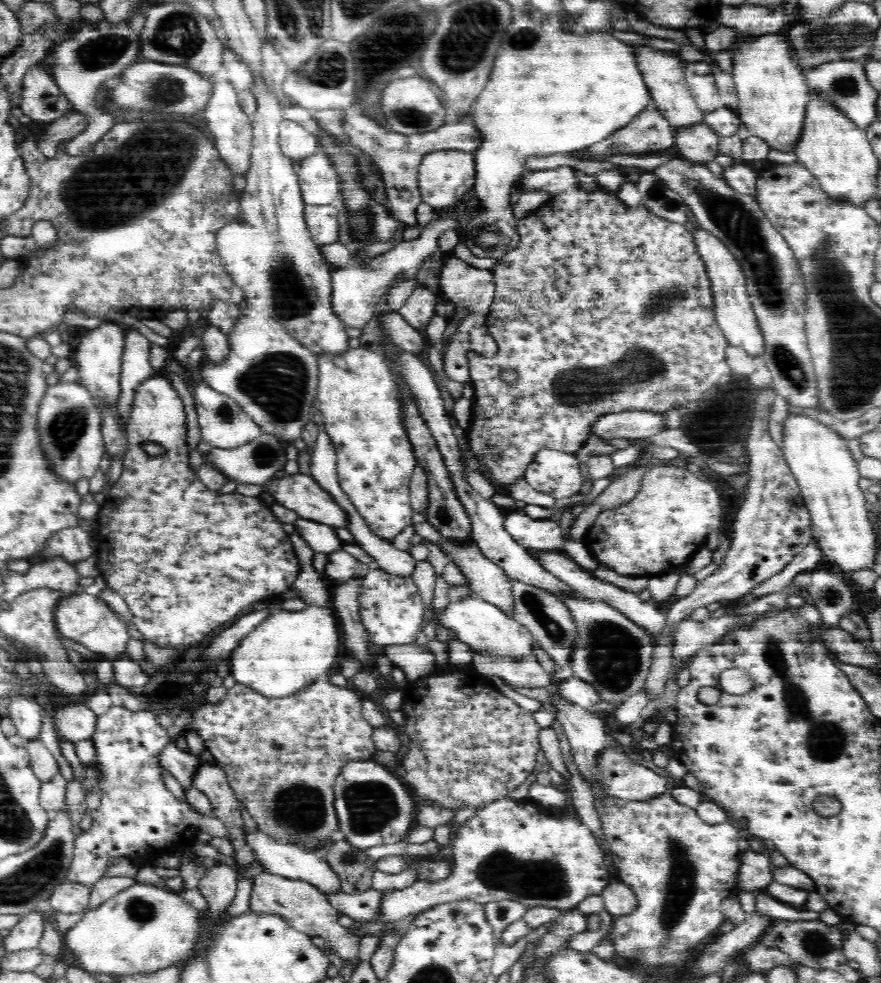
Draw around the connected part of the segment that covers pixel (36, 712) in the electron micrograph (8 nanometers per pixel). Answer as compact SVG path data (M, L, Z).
M27 694L22 698L13 698L9 708L10 717L14 721L16 727L16 735L27 741L39 740L40 732L44 726L45 711L33 695Z

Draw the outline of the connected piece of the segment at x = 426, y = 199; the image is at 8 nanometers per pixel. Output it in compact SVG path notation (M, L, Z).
M440 150L425 156L420 166L421 201L433 209L461 201L461 198L475 187L476 152L470 150Z

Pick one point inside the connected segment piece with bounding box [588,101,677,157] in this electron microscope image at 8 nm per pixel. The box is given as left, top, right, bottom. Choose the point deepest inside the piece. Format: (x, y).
(649, 133)

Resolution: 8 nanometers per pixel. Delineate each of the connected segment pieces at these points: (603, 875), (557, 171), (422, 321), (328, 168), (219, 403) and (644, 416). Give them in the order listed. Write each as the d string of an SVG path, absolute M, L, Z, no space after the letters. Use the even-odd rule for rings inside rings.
M500 797L499 799L490 801L486 803L481 809L473 816L468 819L463 826L458 830L456 838L452 844L452 855L455 856L455 871L446 879L440 880L436 884L428 884L427 882L422 882L416 880L411 886L404 888L402 890L386 890L382 902L382 911L384 911L384 921L388 919L392 921L399 920L410 914L421 913L422 911L428 910L434 906L458 902L472 902L474 904L486 904L488 902L496 902L496 900L504 900L504 898L510 898L511 900L516 900L520 904L525 904L526 906L546 906L546 908L558 908L558 910L564 910L567 908L577 907L580 902L582 902L588 896L594 896L601 894L603 888L611 880L611 873L607 870L604 865L602 857L603 853L600 852L600 846L596 842L596 837L588 829L588 827L578 820L576 816L572 816L567 812L562 812L561 815L554 815L551 811L546 811L539 807L530 805L526 803L526 799L514 800L508 799L506 797Z
M566 166L538 172L526 171L521 186L523 186L524 190L536 187L546 188L553 196L556 196L557 192L562 192L564 189L574 186L574 184L577 185L574 171Z
M418 286L408 295L397 312L414 328L424 332L432 318L437 315L437 297L438 295L425 286Z
M322 148L301 160L297 176L306 207L337 203L340 192L336 171Z
M200 381L192 391L194 412L201 430L202 445L237 447L262 433L262 428L246 413L232 396L216 391L208 381Z
M646 412L602 414L587 426L588 436L605 442L612 438L644 438L662 430L663 416Z

